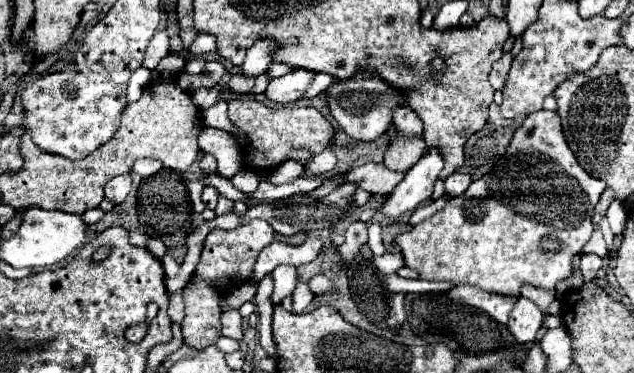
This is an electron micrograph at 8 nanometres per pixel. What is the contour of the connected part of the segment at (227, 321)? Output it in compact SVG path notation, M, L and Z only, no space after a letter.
M227 310L227 312L223 312L221 324L223 324L223 336L229 336L229 338L235 338L235 340L243 338L242 316L239 311Z

